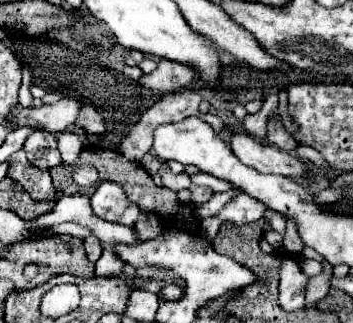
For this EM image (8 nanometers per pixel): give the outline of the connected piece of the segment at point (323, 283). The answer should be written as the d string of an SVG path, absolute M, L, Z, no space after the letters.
M323 263L323 273L309 279L307 293L305 293L307 307L315 307L327 295L327 291L329 291L329 277L331 275L333 275L333 265Z

